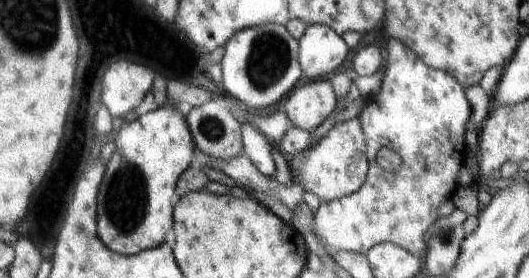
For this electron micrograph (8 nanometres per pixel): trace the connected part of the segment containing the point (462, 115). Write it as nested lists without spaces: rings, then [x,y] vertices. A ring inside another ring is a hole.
[[[389,39],[387,69],[379,94],[367,97],[367,106],[359,116],[366,142],[370,167],[363,186],[356,193],[338,200],[321,201],[314,212],[313,234],[322,254],[335,255],[339,251],[361,254],[376,244],[390,242],[408,250],[418,259],[426,256],[425,232],[439,217],[437,209],[450,199],[458,182],[457,173],[466,158],[464,128],[470,118],[470,108],[464,88],[447,71],[427,66],[413,50],[395,39]],[[389,148],[401,156],[400,170],[387,172],[377,165],[377,152]]]

